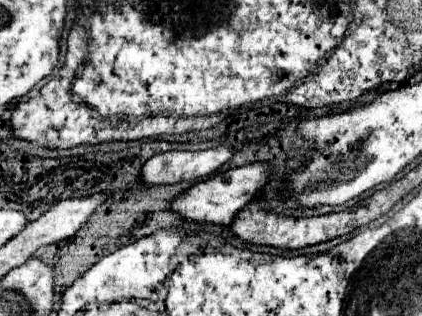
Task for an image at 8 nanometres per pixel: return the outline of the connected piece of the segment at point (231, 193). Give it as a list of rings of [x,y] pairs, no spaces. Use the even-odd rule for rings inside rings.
[[[258,161],[258,163],[250,163],[250,165],[242,165],[242,167],[230,169],[226,173],[218,173],[212,179],[200,181],[192,189],[182,193],[182,197],[178,197],[172,207],[178,209],[178,213],[182,213],[184,219],[202,221],[202,223],[230,225],[236,219],[238,211],[244,209],[256,197],[256,193],[268,183],[270,167],[272,167],[270,163]]]

